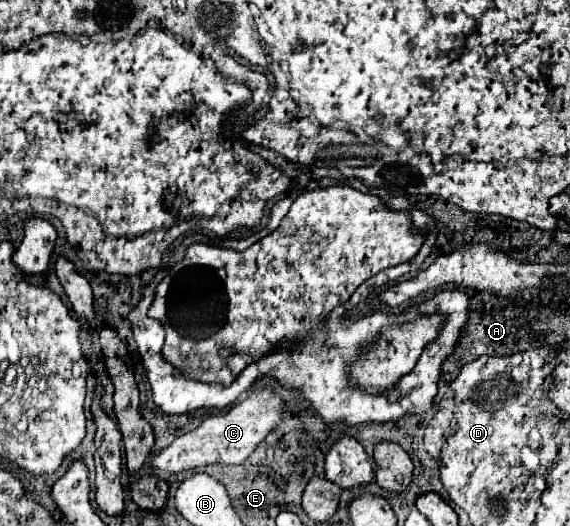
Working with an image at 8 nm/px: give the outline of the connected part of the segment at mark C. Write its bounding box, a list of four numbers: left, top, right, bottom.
[152,385,284,473]

